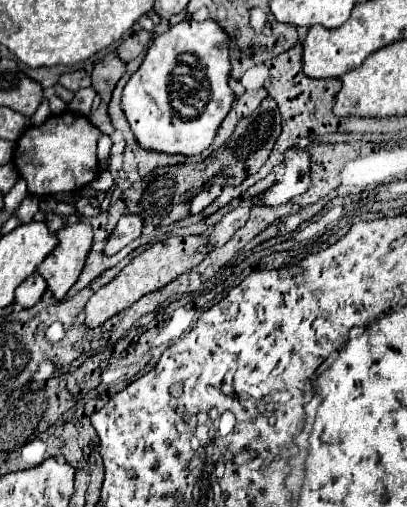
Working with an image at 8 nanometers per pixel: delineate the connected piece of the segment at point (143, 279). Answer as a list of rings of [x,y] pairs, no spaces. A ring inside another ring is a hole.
[[[186,235],[186,237],[168,237],[160,243],[154,243],[146,251],[142,251],[138,257],[134,257],[114,281],[106,283],[102,289],[98,289],[90,301],[86,303],[86,325],[88,327],[98,327],[122,309],[128,309],[132,303],[136,303],[142,295],[152,293],[156,289],[162,289],[170,281],[174,281],[178,275],[186,273],[188,269],[196,267],[206,259],[210,253],[210,243],[206,235]]]

